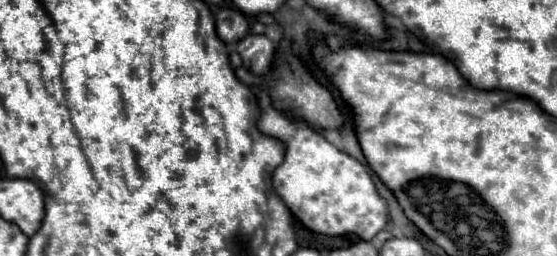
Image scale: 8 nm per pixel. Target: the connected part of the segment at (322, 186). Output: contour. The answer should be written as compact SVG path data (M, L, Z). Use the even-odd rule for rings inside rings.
M260 91L260 109L260 131L286 141L284 163L274 171L272 177L274 189L282 197L286 207L308 229L322 235L354 233L360 239L372 239L378 231L386 227L388 205L378 195L364 165L336 149L320 133L316 133L316 129L284 121L284 117L280 117L280 113L276 113L272 105L268 105L268 97L264 97L264 91Z

